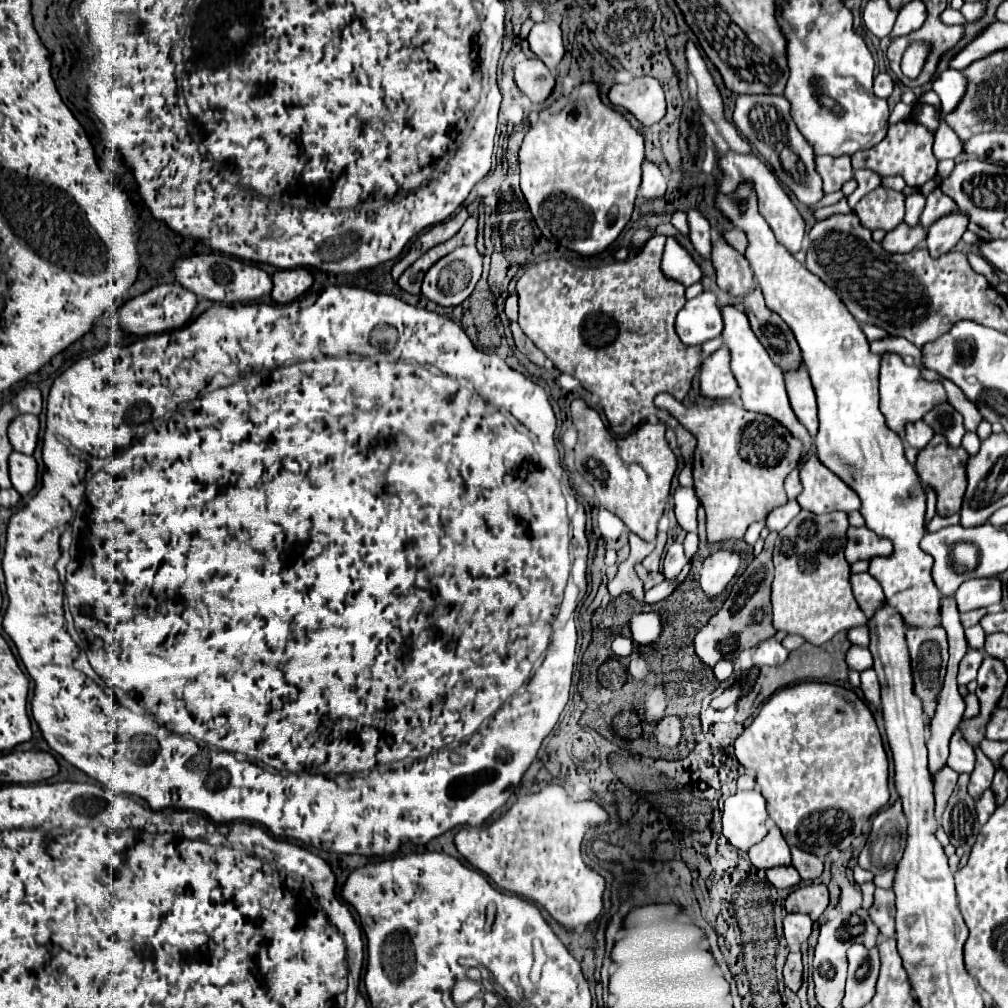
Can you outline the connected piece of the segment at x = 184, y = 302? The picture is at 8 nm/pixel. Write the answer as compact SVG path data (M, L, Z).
M160 284L160 286L154 286L152 290L136 296L136 298L128 300L118 310L118 320L120 320L120 326L130 334L138 334L138 336L162 334L162 332L168 332L168 330L182 328L190 320L196 304L198 304L198 296L192 294L190 290L186 290L184 286L180 286L180 284Z

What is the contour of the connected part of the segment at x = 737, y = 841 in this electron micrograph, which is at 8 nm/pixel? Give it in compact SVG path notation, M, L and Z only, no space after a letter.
M758 790L736 792L724 804L722 832L732 846L748 850L768 834L766 800Z

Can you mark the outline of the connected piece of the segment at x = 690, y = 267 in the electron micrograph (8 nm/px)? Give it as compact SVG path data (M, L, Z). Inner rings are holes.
M668 238L668 242L666 242L662 270L668 278L674 278L674 280L682 282L684 286L690 286L703 277L700 266L692 260L692 256L674 238Z

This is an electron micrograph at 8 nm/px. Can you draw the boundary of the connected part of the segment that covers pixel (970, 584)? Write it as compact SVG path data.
M980 578L980 580L968 580L964 582L958 592L954 594L960 614L986 608L992 604L998 604L1002 598L1002 584L998 578Z

